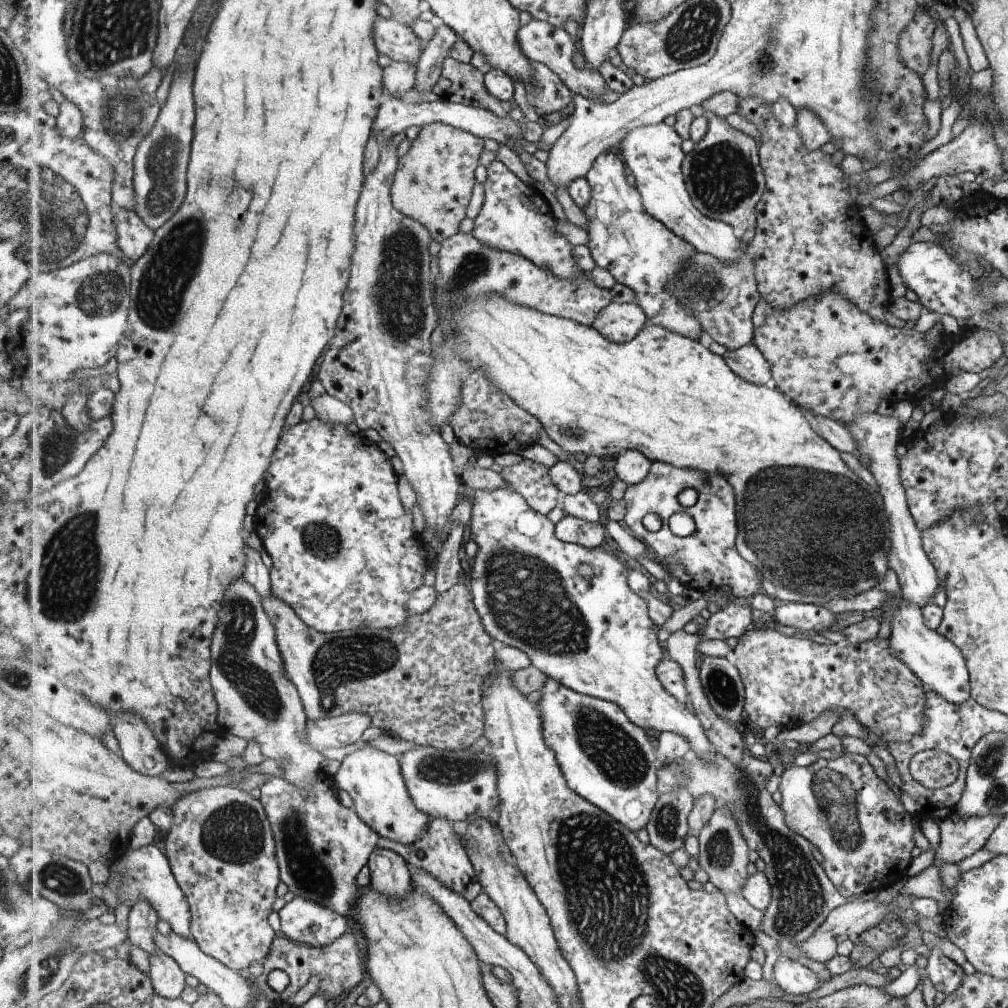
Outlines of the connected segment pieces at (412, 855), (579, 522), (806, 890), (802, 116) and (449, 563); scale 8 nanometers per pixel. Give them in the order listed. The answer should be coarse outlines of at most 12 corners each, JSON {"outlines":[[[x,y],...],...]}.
{"outlines":[[[432,818],[415,844],[381,840],[471,900],[484,890],[447,819]],[[564,514],[555,533],[590,549],[605,545],[604,525]],[[689,750],[659,770],[661,792],[728,804],[766,862],[772,901],[758,928],[813,937],[847,897],[767,790],[776,772]],[[800,108],[796,127],[812,151],[834,140],[827,123]],[[451,523],[438,555],[434,587],[440,592],[459,582],[459,548],[465,525]]]}

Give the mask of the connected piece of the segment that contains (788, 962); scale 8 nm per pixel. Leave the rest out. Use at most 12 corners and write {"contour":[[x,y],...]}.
{"contour":[[786,957],[773,983],[787,994],[809,996],[822,984],[814,970]]}

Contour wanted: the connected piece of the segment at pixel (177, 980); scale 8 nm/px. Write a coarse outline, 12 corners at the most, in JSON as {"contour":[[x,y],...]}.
{"contour":[[161,950],[149,954],[147,973],[156,992],[179,998],[186,972]]}

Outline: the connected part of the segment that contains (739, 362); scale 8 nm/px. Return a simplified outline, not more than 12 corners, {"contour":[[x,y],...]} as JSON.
{"contour":[[754,343],[725,359],[743,380],[773,384],[771,365]]}

